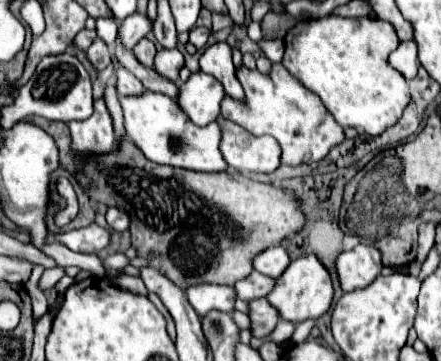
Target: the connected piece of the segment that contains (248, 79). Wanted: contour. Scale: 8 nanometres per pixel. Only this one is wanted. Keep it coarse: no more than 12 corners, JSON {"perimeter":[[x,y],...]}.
{"perimeter":[[283,64],[237,70],[245,104],[221,116],[273,136],[289,166],[343,142],[317,94]]}

